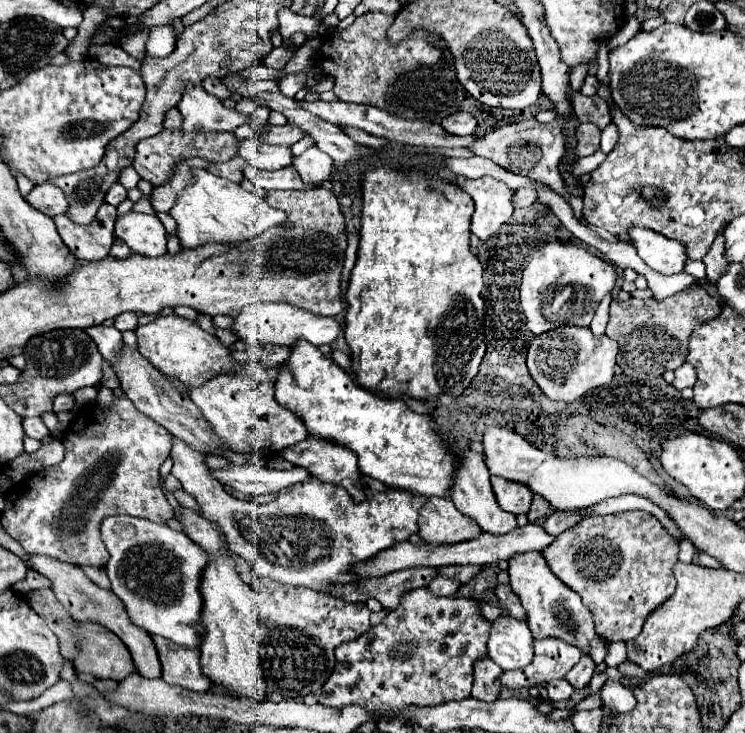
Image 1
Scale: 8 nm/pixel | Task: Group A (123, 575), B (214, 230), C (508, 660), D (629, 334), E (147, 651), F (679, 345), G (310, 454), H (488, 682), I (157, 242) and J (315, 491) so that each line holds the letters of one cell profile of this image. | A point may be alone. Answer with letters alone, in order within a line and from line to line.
A
B
C
D F
E
G
H
I
J

